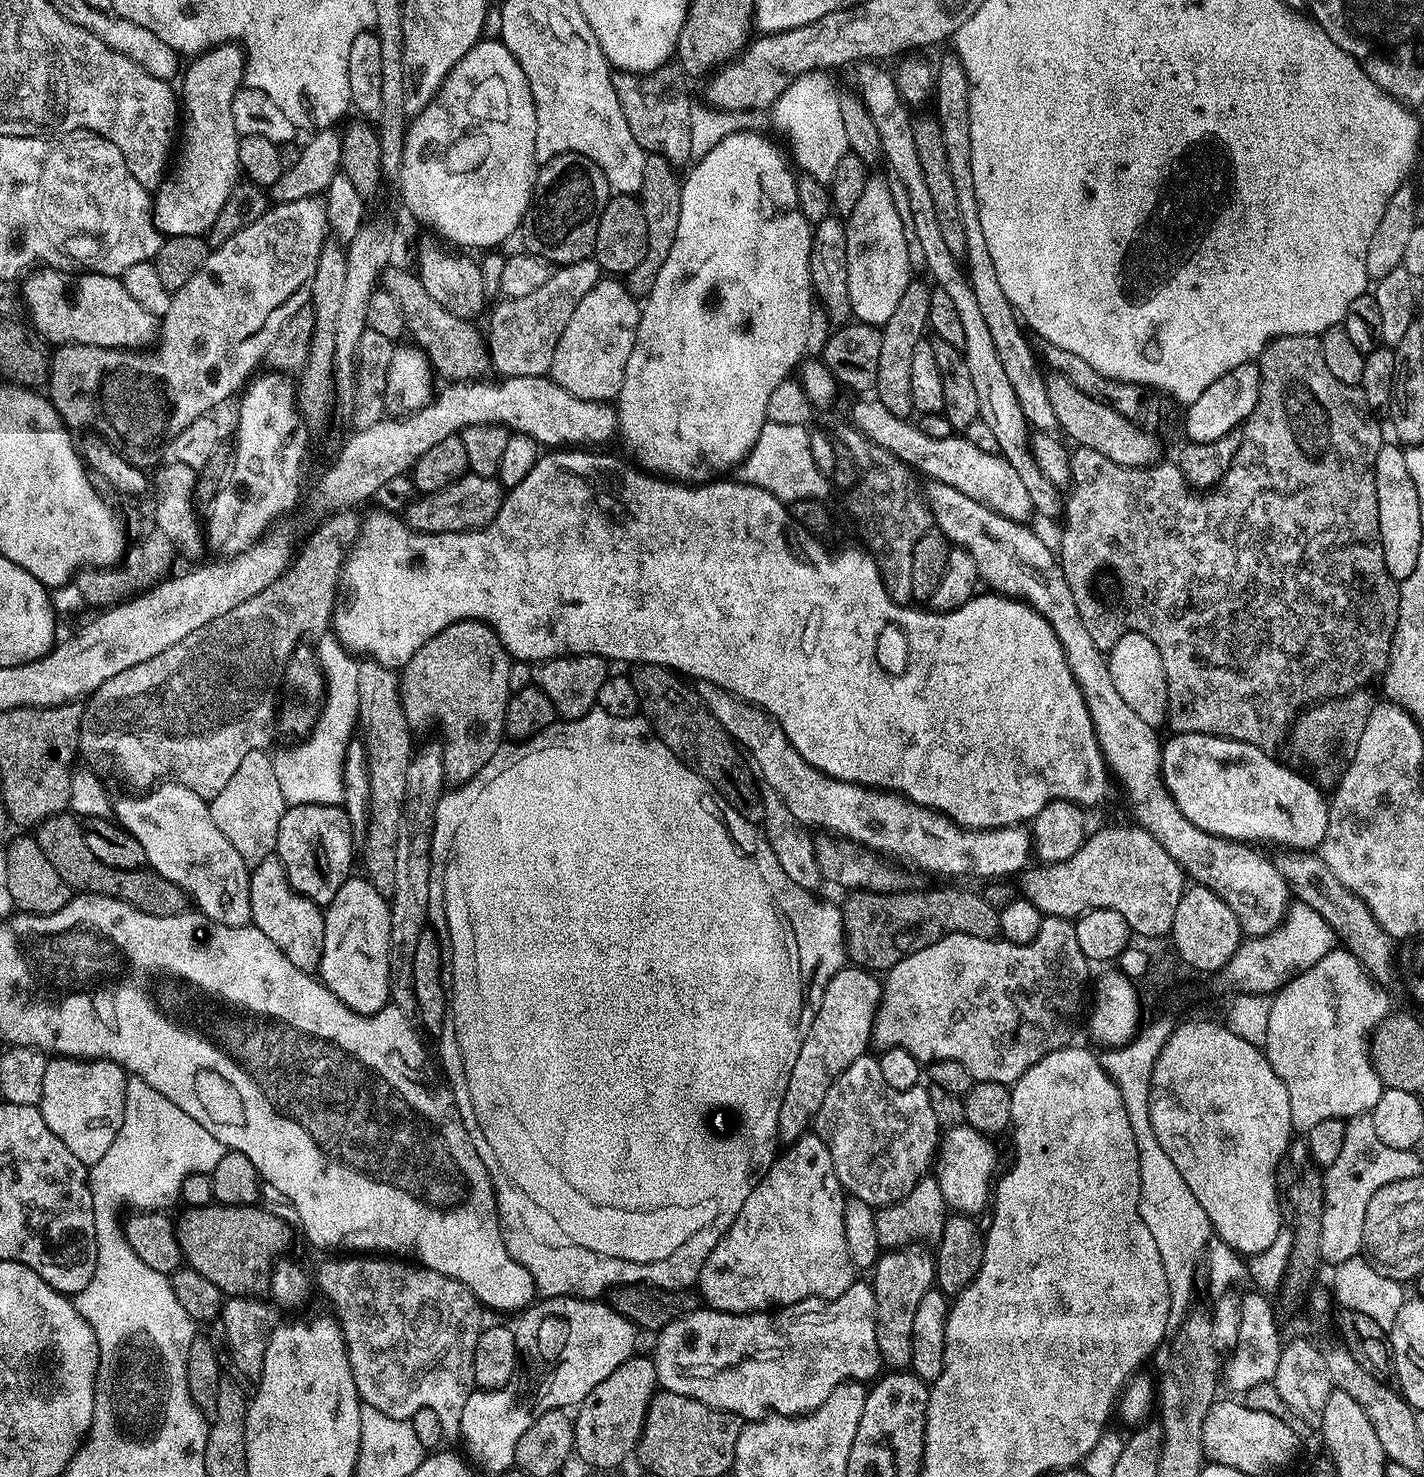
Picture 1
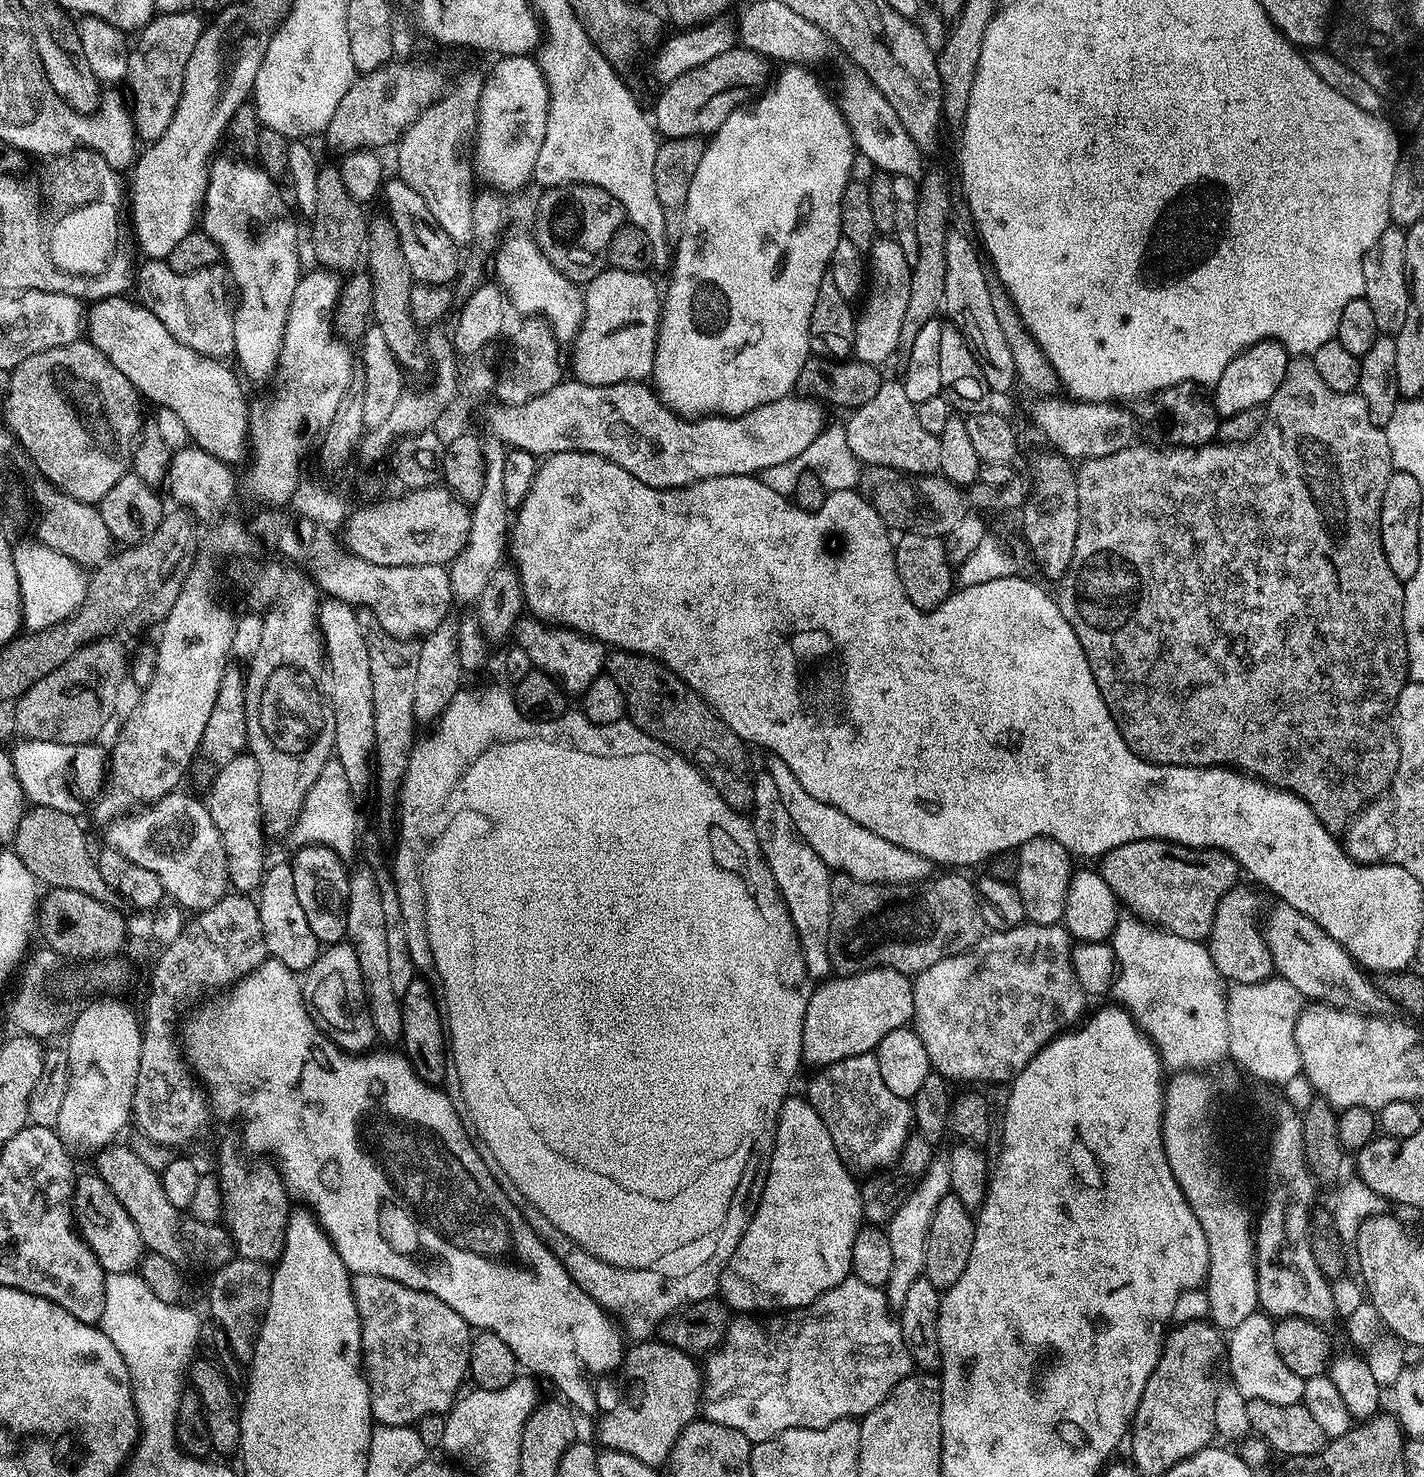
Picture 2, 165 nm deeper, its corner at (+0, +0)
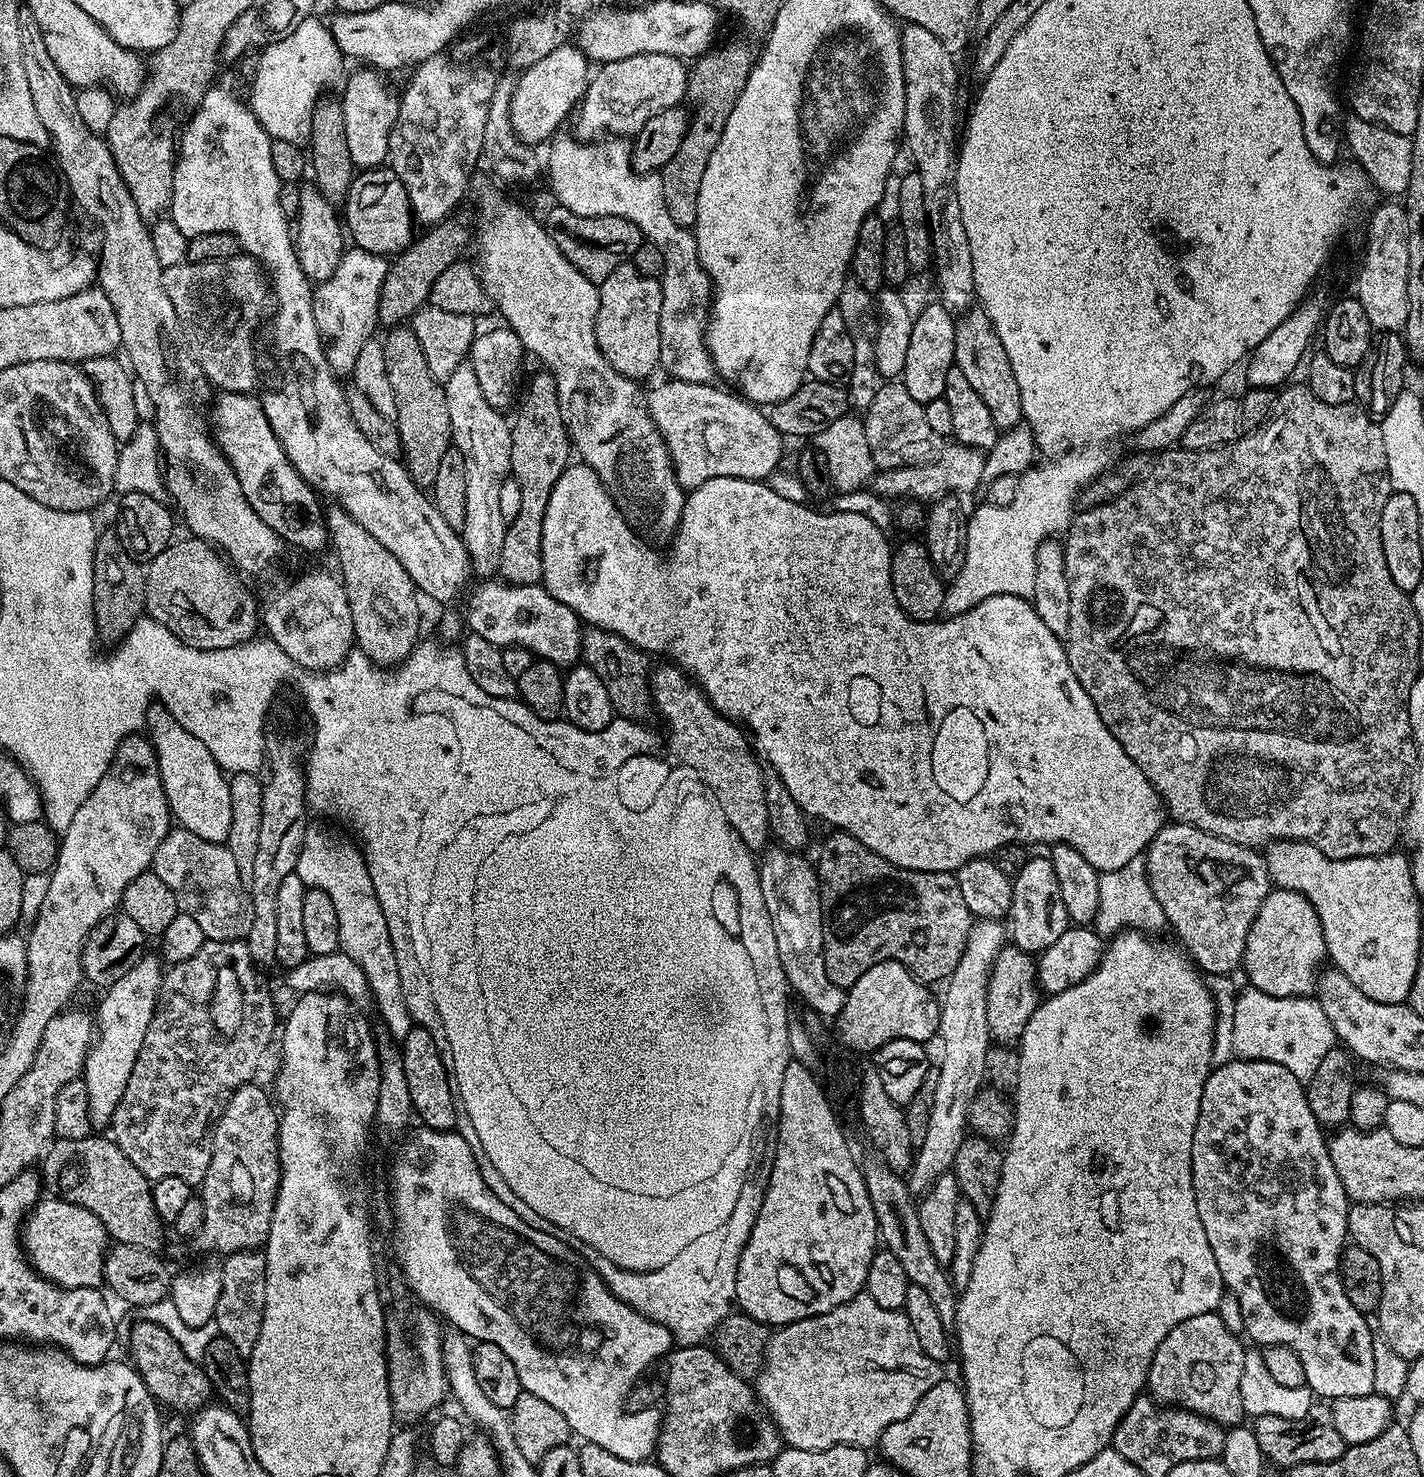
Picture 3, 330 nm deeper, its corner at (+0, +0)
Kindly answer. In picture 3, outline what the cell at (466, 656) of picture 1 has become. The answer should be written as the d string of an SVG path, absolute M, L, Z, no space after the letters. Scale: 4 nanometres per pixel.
M540 370L540 373L529 382L528 397L523 400L524 397L515 409L516 420L514 416L511 421L510 446L510 476L518 482L522 502L518 506L518 515L508 521L506 538L502 541L502 558L498 572L510 584L538 584L544 579L542 522L546 518L550 494L570 463L570 437L568 427L564 425L562 418L562 406L558 406L556 383L547 370Z

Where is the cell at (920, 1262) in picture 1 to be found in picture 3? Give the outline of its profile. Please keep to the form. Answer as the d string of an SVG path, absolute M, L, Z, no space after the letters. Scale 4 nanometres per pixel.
M977 919L972 925L970 934L966 938L966 946L962 950L962 958L958 958L958 966L952 971L951 976L946 981L946 987L944 996L942 992L942 1003L940 1006L940 1031L938 1033L938 1041L944 1047L944 1053L940 1056L938 1061L938 1067L940 1073L938 1074L938 1090L934 1090L934 1106L930 1106L930 1122L926 1126L926 1134L919 1141L918 1147L914 1152L914 1159L910 1171L907 1173L906 1181L907 1186L913 1194L923 1194L927 1192L928 1188L938 1179L944 1172L951 1169L954 1162L954 1154L958 1154L958 1146L962 1146L964 1137L966 1135L966 1129L969 1127L968 1111L972 1109L972 1099L978 1095L978 1093L985 1087L986 1081L984 1081L984 1071L988 1068L988 1044L990 1045L990 1037L988 1035L988 1019L986 1018L986 998L988 997L988 979L992 976L992 967L994 962L998 958L998 954L1006 947L1006 928L999 920L982 920Z

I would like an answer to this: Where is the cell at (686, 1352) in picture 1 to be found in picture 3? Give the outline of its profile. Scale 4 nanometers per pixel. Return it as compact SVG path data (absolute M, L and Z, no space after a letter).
M861 1294L842 1306L834 1306L834 1310L830 1310L826 1314L818 1314L810 1318L802 1318L798 1322L779 1325L769 1335L768 1345L764 1351L764 1364L754 1377L754 1391L764 1409L768 1411L768 1415L772 1417L776 1429L780 1431L780 1439L787 1447L798 1450L826 1450L839 1444L853 1444L856 1448L868 1450L871 1449L871 1444L872 1447L879 1445L886 1426L894 1426L894 1422L902 1422L902 1418L906 1418L906 1414L910 1414L910 1410L914 1410L914 1406L918 1406L918 1398L922 1398L922 1394L926 1394L926 1390L930 1390L930 1386L934 1386L942 1379L940 1368L942 1368L941 1361L930 1358L930 1354L926 1354L922 1350L922 1346L918 1346L914 1326L910 1326L910 1318L905 1312L878 1306L878 1302L874 1302L874 1298Z

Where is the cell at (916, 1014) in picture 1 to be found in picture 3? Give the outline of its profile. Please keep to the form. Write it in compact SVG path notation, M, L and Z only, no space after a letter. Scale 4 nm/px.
M1006 946L998 954L992 967L992 976L988 979L986 998L988 1035L995 1043L997 1040L1000 1044L1015 1045L1026 1030L1026 1022L1030 1022L1038 1003L1036 969L1037 961L1015 946Z

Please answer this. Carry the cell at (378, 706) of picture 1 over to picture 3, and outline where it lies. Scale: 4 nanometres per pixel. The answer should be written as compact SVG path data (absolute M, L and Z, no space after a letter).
M332 502L327 505L324 513L324 525L328 528L328 538L331 547L336 547L336 556L340 559L340 569L338 575L344 582L346 598L350 602L350 618L354 622L354 640L359 651L364 652L375 664L381 666L397 666L403 663L404 659L411 654L421 639L420 634L420 604L416 584L406 574L402 562L374 538L374 534L366 534L350 514L341 508L339 504Z

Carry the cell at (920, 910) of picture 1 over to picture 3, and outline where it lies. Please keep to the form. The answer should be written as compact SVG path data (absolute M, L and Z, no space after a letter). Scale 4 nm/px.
M832 830L829 833L829 836L820 844L820 861L817 859L814 867L816 875L820 877L820 901L824 907L824 965L826 966L826 974L830 974L830 982L834 982L834 986L839 988L850 989L854 986L854 982L858 982L858 978L862 978L862 974L866 970L870 970L870 966L887 960L898 962L903 968L907 968L917 980L925 982L947 981L952 971L958 966L958 958L962 958L966 938L974 923L973 914L966 906L966 901L962 899L962 890L958 890L955 875L951 872L919 872L918 870L899 868L886 862L878 854L871 852L866 846L862 846L862 842L855 840L849 832Z

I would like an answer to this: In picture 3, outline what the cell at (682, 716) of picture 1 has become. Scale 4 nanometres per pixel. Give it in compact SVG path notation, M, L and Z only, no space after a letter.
M591 626L583 629L580 638L580 655L583 667L594 670L602 678L602 686L610 693L613 713L626 720L643 721L650 712L650 667L649 657L635 648L629 640L624 640L617 632Z

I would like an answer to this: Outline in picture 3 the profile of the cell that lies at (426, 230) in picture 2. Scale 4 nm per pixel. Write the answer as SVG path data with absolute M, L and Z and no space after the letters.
M389 166L369 168L353 179L348 199L342 205L342 220L351 243L376 256L391 257L407 248L414 240L410 198L407 197L402 179Z

